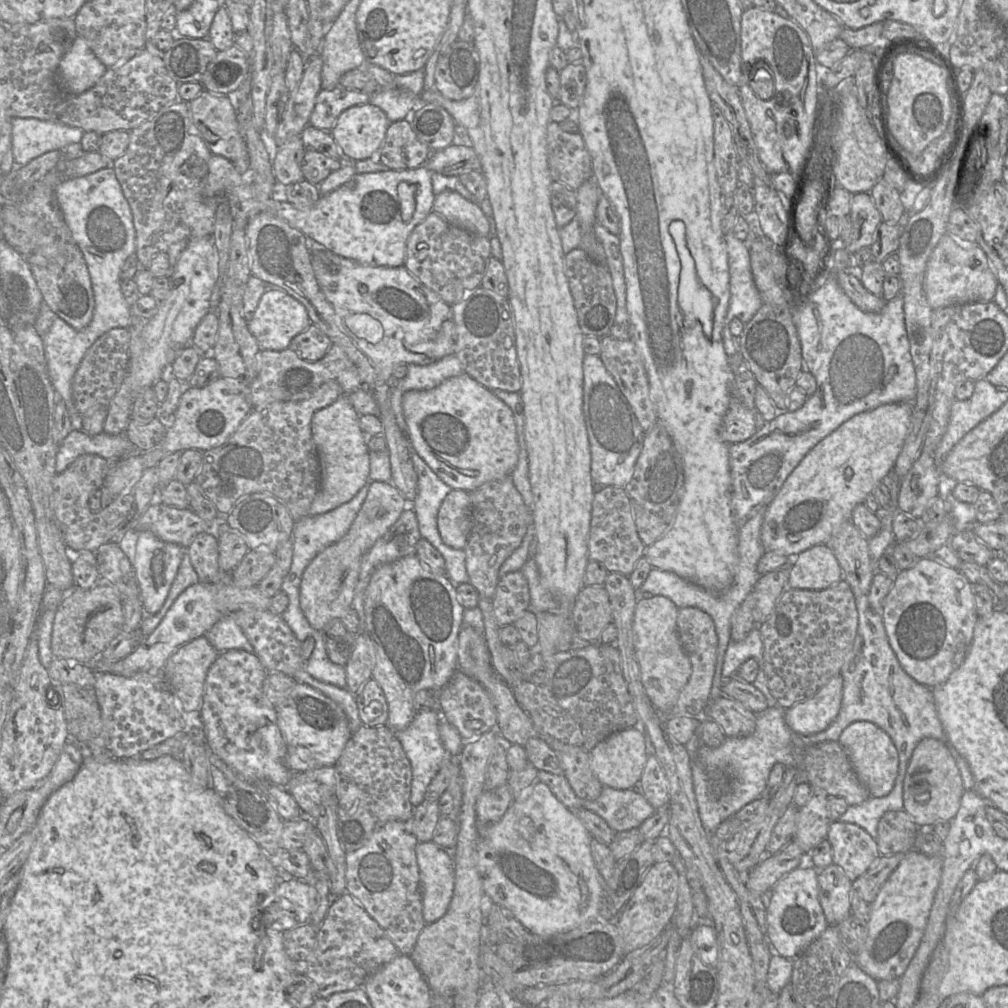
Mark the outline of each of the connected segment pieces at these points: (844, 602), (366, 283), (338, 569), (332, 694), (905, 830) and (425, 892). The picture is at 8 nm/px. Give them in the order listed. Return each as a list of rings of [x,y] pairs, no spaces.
[[[845,580],[823,589],[786,588],[767,619],[757,624],[763,641],[770,694],[784,709],[813,697],[837,674],[851,652],[858,629],[854,594]]]
[[[312,245],[311,263],[318,285],[332,305],[343,331],[370,359],[380,379],[389,385],[392,373],[400,364],[428,365],[455,353],[456,326],[452,306],[418,281],[404,266],[379,267],[360,264],[330,250]]]
[[[370,481],[367,497],[348,532],[338,542],[326,547],[323,551],[318,553],[305,568],[301,576],[299,605],[313,629],[323,631],[325,626],[332,619],[341,619],[347,611],[352,608],[352,601],[359,580],[362,557],[399,519],[407,507],[407,501],[392,483]]]
[[[304,669],[297,671],[292,678],[298,683],[304,683],[313,687],[336,702],[343,709],[351,732],[355,732],[362,725],[356,704],[356,697],[346,688],[339,688],[323,683],[310,676]]]
[[[888,811],[880,819],[877,848],[881,856],[907,853],[914,849],[918,826],[904,811]]]
[[[419,842],[415,848],[426,924],[440,919],[452,900],[455,869],[451,851],[434,842]]]

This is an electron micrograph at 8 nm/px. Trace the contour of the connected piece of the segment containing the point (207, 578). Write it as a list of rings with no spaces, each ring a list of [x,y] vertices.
[[[213,530],[198,534],[186,548],[190,561],[196,571],[199,582],[215,583],[221,580],[225,572],[218,564],[218,540]]]

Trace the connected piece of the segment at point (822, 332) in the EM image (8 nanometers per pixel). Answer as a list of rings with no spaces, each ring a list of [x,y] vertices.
[[[835,246],[828,268],[822,276],[817,277],[816,286],[804,298],[792,305],[792,316],[801,345],[804,369],[816,380],[814,394],[807,398],[800,409],[794,412],[778,412],[773,420],[766,422],[752,437],[729,446],[731,510],[738,536],[738,563],[731,585],[724,592],[714,594],[673,572],[652,568],[641,587],[636,590],[637,593],[647,592],[652,596],[667,597],[678,608],[699,608],[712,618],[718,637],[718,652],[709,700],[722,694],[722,668],[731,641],[731,618],[761,576],[757,571],[757,564],[765,552],[761,541],[764,515],[787,477],[813,447],[851,417],[884,404],[912,403],[916,397],[916,374],[905,330],[902,294],[899,292],[893,299],[886,301],[883,309],[878,313],[864,312],[840,288],[835,278],[835,273],[838,271],[856,271],[851,270],[851,254],[843,246]]]

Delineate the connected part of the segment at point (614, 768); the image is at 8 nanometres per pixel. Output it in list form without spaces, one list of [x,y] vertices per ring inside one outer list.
[[[640,727],[619,731],[598,743],[590,752],[590,767],[604,787],[617,790],[634,789],[648,760],[645,735]]]

